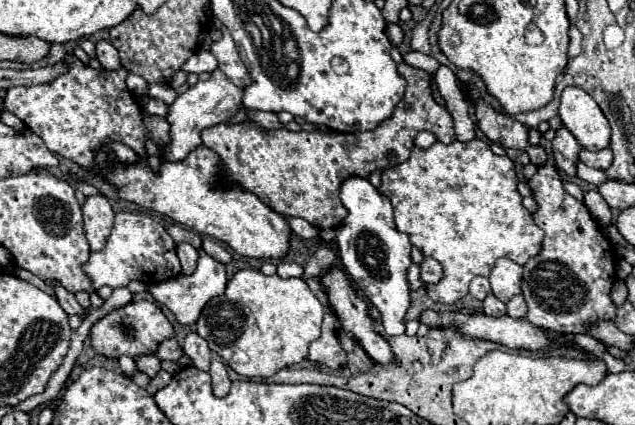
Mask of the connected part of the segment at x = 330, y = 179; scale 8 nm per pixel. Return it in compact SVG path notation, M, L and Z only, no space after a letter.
M405 62L399 64L399 74L407 80L405 96L395 106L393 114L373 130L355 134L333 134L323 130L289 132L263 130L249 120L241 124L223 122L201 132L203 146L219 156L225 182L239 184L243 190L253 192L263 204L285 216L299 216L317 228L337 228L347 214L339 200L339 186L345 178L367 178L373 170L385 170L405 162L421 130L435 134L443 144L455 140L451 114L431 96L431 76Z

